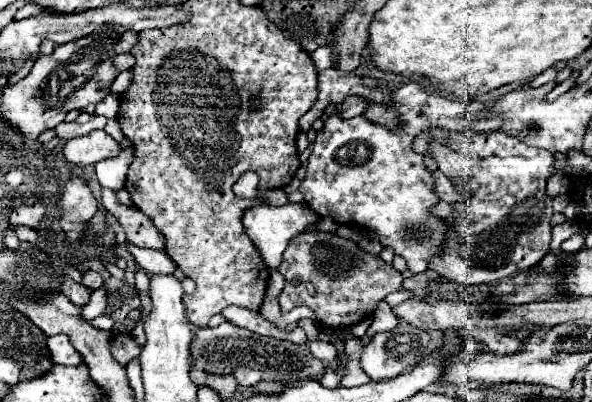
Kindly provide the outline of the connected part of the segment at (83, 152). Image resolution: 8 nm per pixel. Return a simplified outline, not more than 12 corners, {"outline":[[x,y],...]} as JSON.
{"outline":[[104,130],[64,144],[68,162],[86,166],[122,152]]}

